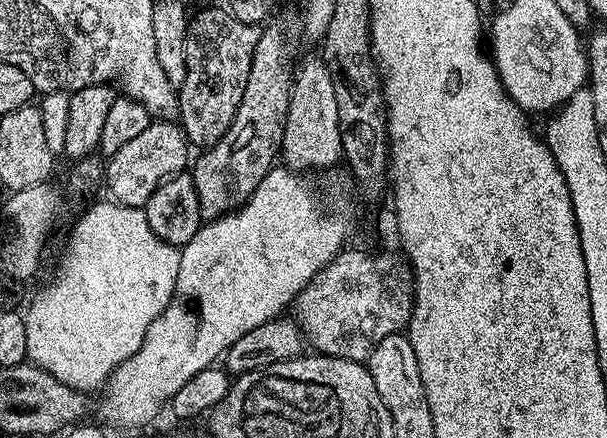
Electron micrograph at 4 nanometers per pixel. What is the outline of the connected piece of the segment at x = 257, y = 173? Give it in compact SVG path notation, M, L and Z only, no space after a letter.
M272 20L267 23L260 31L260 39L258 40L258 48L254 50L254 60L250 64L250 76L246 76L246 92L242 92L242 104L238 104L238 112L234 116L234 120L230 124L230 128L222 136L222 140L215 142L213 146L207 147L203 151L204 154L200 159L193 161L190 166L190 173L194 180L194 188L198 192L198 204L200 205L200 217L204 220L221 218L224 214L231 214L233 210L244 206L246 200L250 200L250 196L254 192L254 188L258 188L258 184L262 184L262 180L277 165L278 155L280 153L280 145L282 144L282 136L286 128L286 116L288 115L288 105L292 99L292 83L294 81L294 65L292 66L292 52L290 46L291 40L288 39L288 26L284 22L276 22Z

